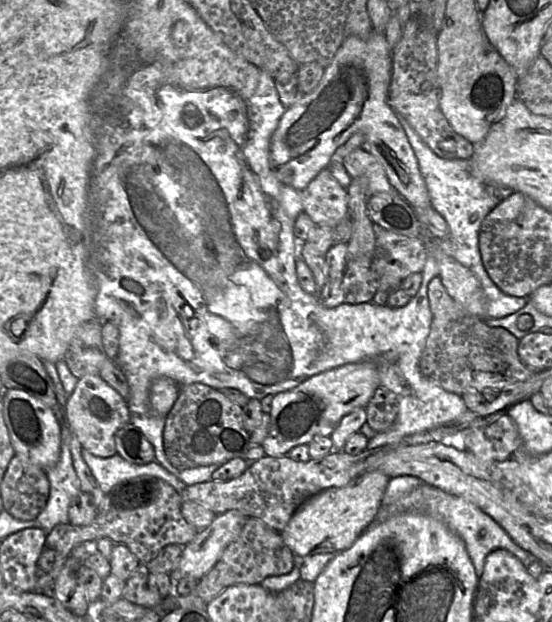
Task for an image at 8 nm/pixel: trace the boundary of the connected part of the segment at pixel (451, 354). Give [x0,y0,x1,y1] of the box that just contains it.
[419,277,535,396]

